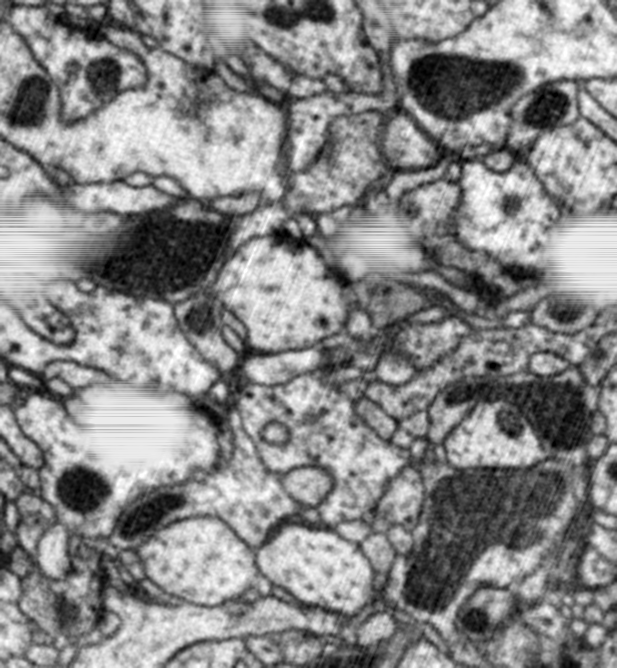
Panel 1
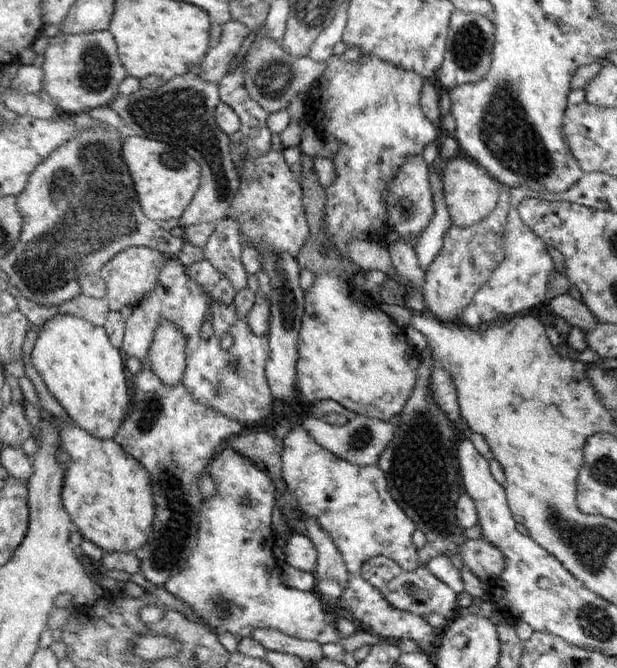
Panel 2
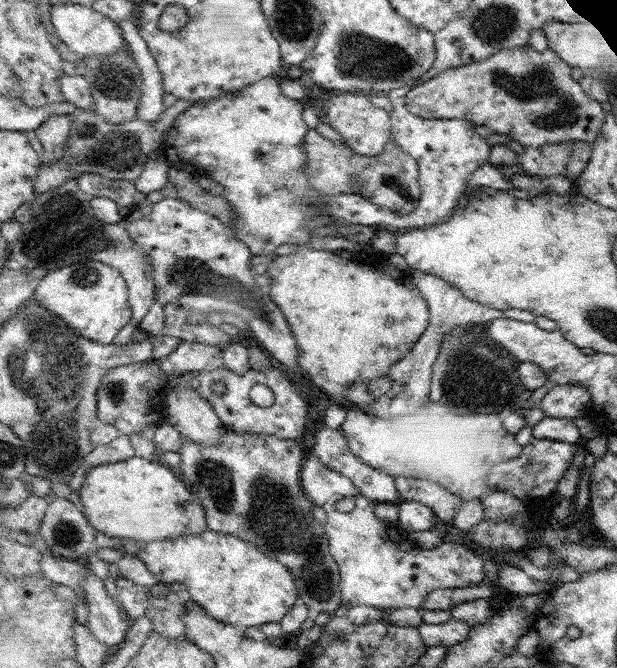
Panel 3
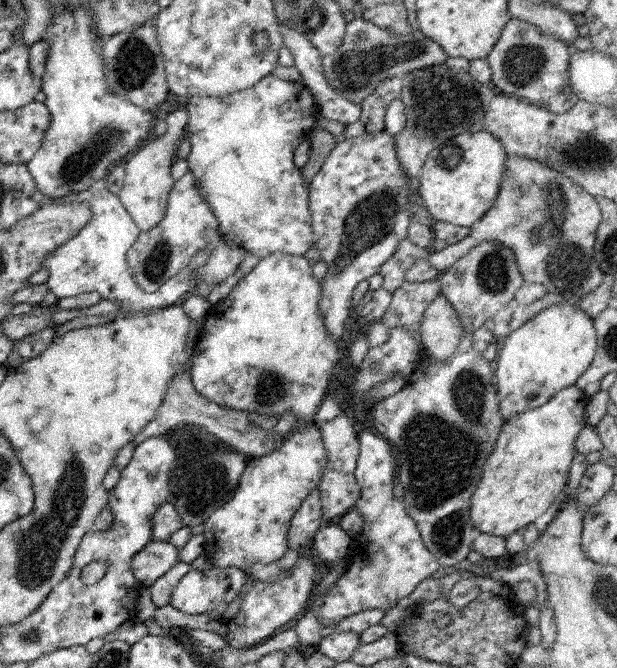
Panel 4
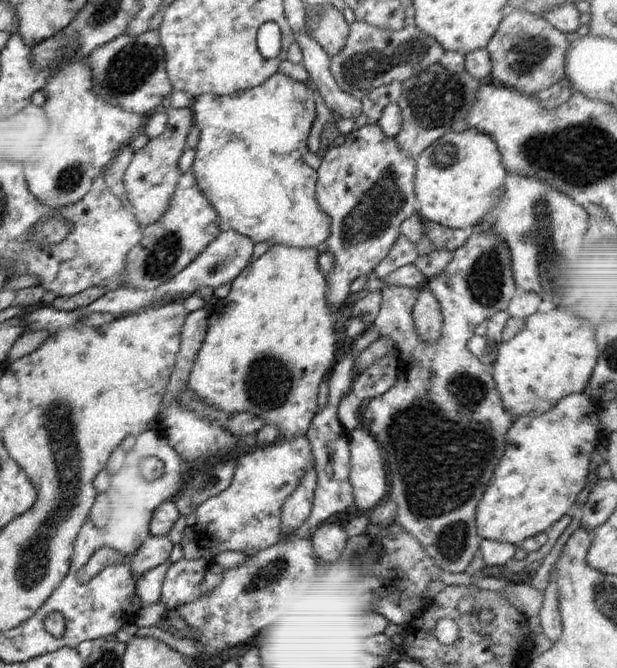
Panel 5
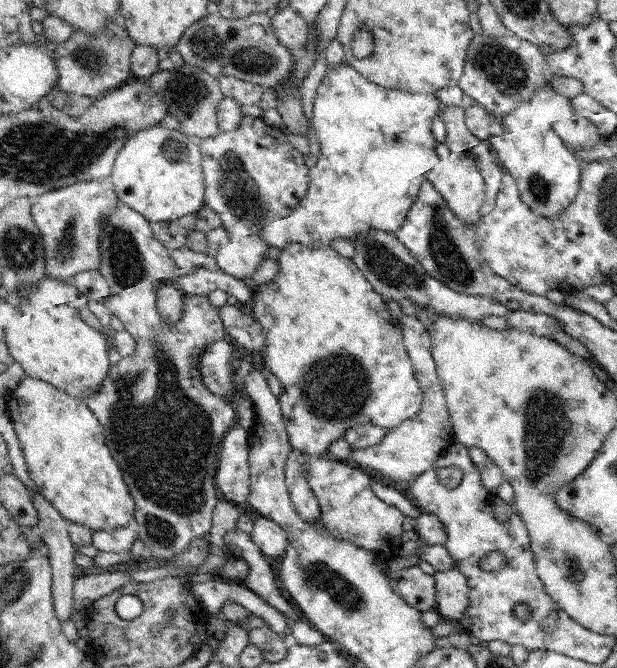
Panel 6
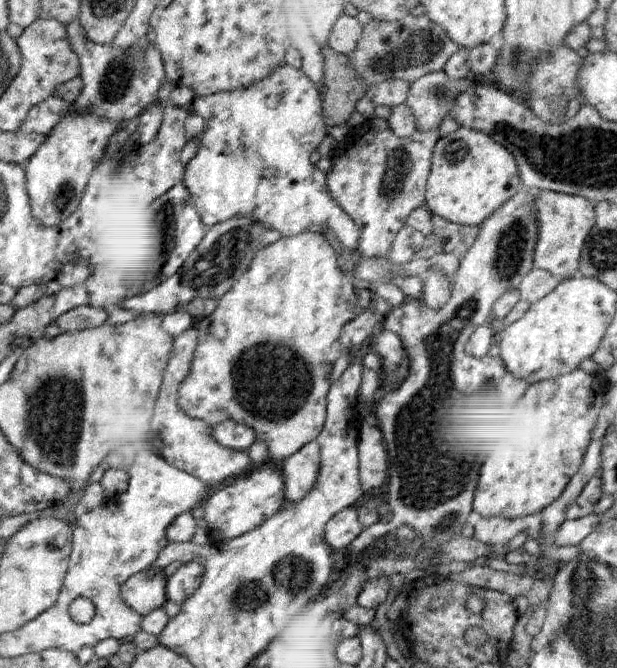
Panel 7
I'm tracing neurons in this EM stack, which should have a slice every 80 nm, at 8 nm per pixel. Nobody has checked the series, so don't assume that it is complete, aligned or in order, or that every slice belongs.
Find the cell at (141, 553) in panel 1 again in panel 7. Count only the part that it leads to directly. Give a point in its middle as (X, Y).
(540, 449)

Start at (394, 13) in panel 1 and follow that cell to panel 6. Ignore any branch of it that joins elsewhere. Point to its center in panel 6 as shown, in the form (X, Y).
(572, 128)

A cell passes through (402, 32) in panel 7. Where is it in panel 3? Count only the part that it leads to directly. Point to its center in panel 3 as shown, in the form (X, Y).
(117, 152)

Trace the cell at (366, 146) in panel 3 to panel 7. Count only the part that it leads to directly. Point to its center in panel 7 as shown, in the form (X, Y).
(149, 171)

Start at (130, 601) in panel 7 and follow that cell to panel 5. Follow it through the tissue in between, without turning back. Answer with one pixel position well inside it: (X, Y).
(149, 585)

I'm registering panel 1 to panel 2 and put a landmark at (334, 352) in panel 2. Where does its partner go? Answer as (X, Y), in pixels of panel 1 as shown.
(291, 312)

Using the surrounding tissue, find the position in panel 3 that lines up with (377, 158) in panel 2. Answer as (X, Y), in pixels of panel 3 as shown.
(268, 154)

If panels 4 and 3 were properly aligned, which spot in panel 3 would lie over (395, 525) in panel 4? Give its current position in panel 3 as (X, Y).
(351, 541)

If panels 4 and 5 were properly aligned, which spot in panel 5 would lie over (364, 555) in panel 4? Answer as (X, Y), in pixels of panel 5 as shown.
(364, 562)

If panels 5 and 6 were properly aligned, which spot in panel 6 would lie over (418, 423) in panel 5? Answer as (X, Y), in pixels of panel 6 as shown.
(181, 423)

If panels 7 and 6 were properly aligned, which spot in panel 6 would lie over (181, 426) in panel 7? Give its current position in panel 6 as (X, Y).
(424, 430)

